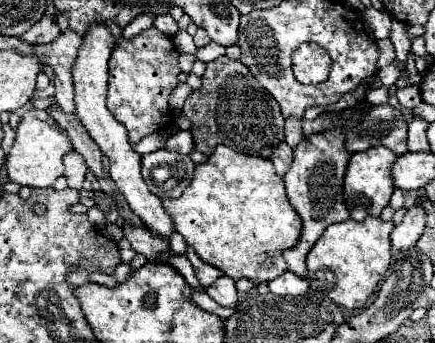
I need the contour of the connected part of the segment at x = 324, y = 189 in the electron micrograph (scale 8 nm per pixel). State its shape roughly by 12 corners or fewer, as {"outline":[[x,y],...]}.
{"outline":[[341,126],[299,142],[283,178],[303,222],[283,250],[307,278],[305,256],[329,224],[349,218],[341,196],[349,154]]}

